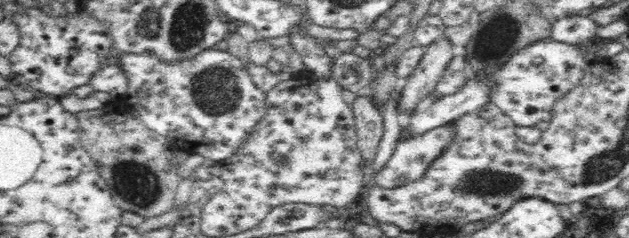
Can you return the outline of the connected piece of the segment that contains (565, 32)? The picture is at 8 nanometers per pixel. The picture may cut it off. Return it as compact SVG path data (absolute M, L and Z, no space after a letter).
M569 16L552 23L550 41L585 46L594 40L599 25L588 16Z

